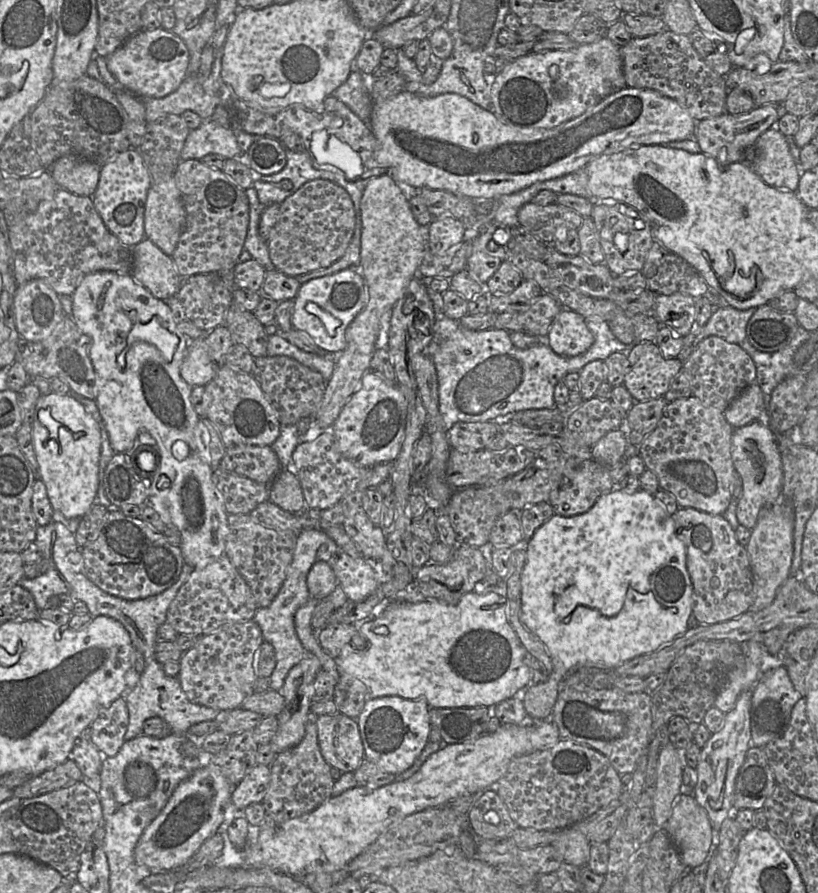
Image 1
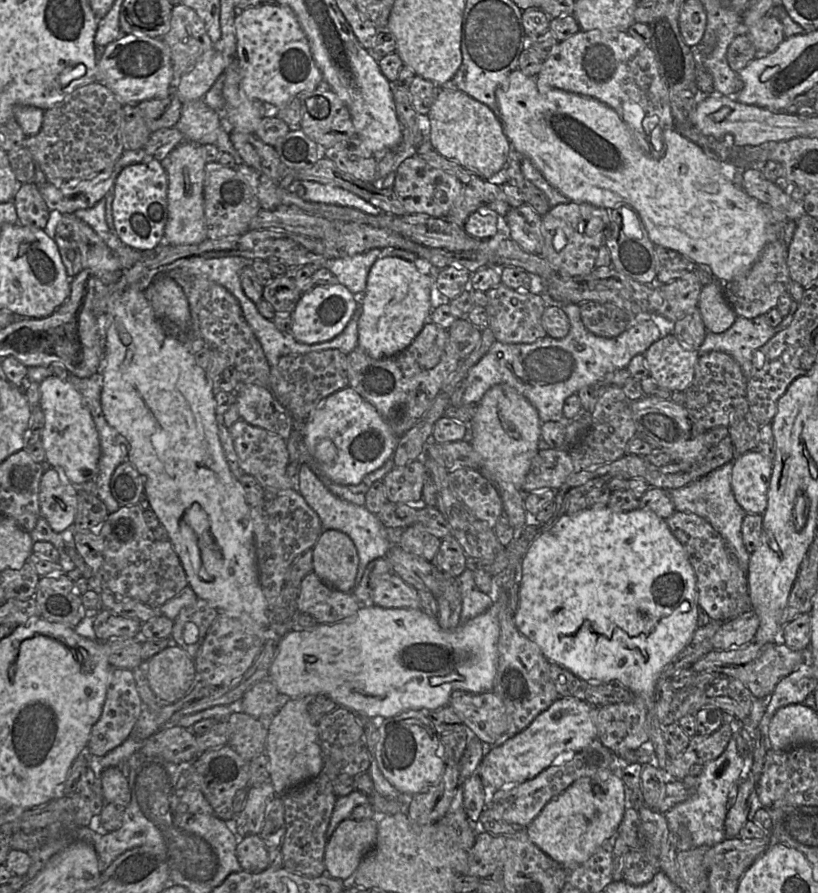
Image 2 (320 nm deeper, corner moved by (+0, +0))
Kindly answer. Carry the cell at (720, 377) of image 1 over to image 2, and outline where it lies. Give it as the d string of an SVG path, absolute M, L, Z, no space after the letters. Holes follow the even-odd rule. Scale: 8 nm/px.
M711 351L699 356L693 380L684 394L684 406L697 427L706 431L714 427L728 427L738 399L747 394L747 379L730 355Z

